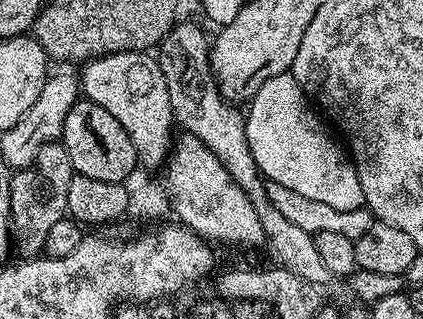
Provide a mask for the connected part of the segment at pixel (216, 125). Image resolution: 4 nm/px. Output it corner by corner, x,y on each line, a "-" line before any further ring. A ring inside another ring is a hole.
183,22
173,26
172,31
164,37
164,58
160,62
166,88
170,88
173,119
181,131
198,136
198,140
202,140
202,144
206,144
206,148
210,148
210,152
214,152
214,156
222,160
232,179
248,193
258,212
258,220
262,220
267,249
272,249
273,256
280,261
277,263
302,280
327,287
328,281
333,281
334,276
318,257
318,248
314,248
312,235
302,232
298,224
290,224
290,220
286,220
286,216
282,216
282,212
278,212
278,208
274,208
274,204
268,201
265,179
258,164
254,164
254,156
246,140
245,115
241,111
239,114
235,105
225,102
220,89
216,87
216,77
212,75
212,65
208,63
209,35
206,36
198,27

